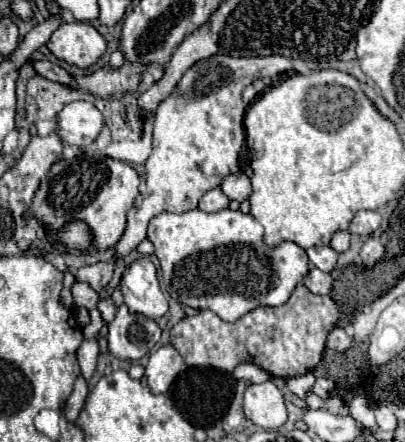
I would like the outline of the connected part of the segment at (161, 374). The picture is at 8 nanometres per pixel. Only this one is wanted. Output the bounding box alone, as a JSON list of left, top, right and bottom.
[146,345,185,393]

